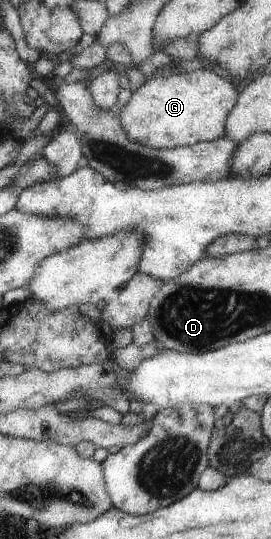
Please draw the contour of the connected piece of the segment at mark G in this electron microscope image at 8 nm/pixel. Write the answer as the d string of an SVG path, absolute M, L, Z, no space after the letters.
M197 69L186 73L164 74L151 76L130 92L126 105L115 108L115 113L121 119L122 131L128 141L134 141L150 148L173 148L197 144L198 141L216 141L225 136L225 120L229 117L234 104L237 103L238 93L232 82L218 76L212 70Z

